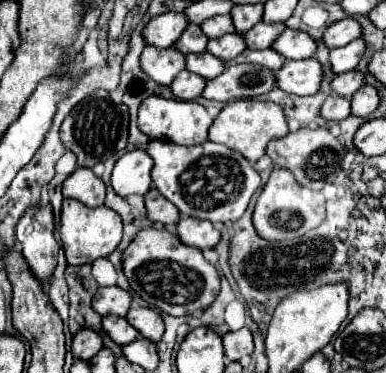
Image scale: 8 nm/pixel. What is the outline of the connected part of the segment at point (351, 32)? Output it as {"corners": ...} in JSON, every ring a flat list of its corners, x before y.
{"corners":[[347,16,347,18,331,24,331,26,325,30,323,40,325,40,325,44,327,44,329,48,339,48,339,46,349,44,349,42,355,40,355,38,361,38,361,34,363,34,361,24,359,24,355,18,349,18,349,16]]}

